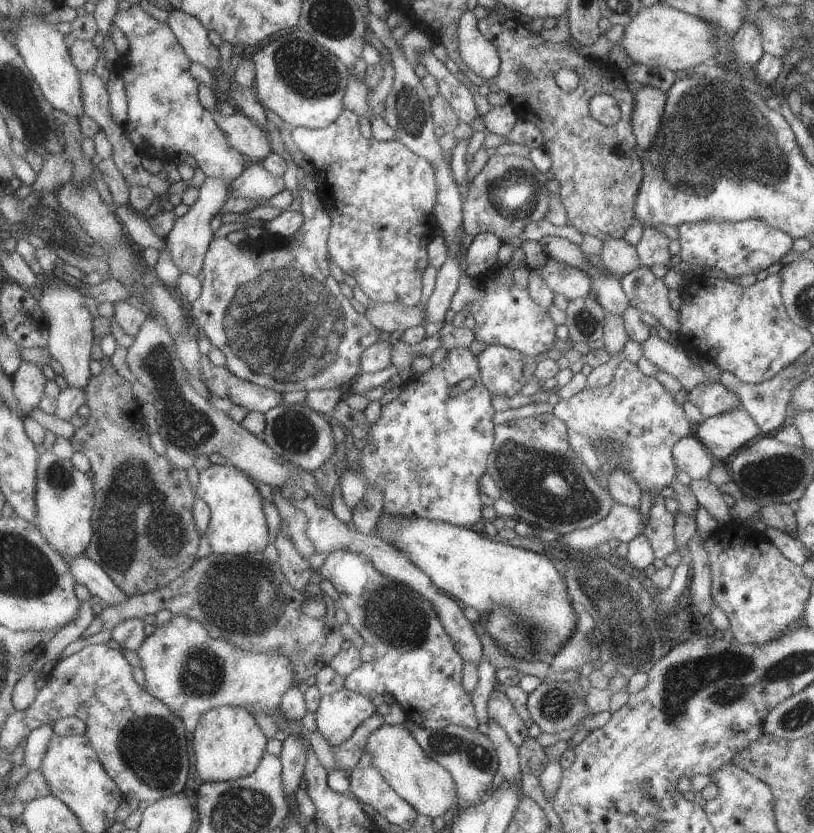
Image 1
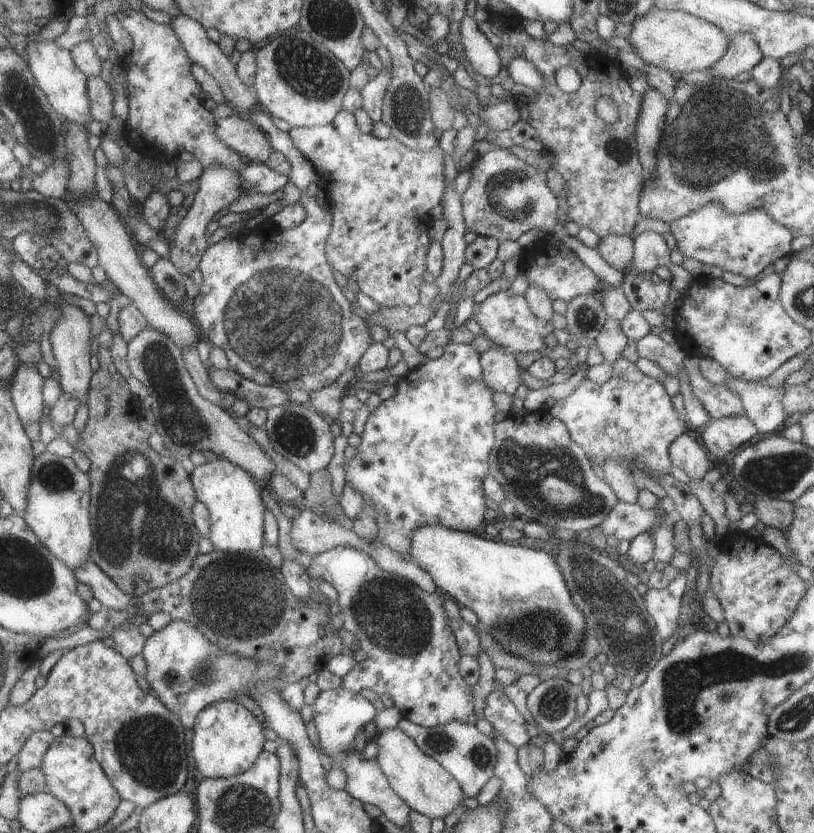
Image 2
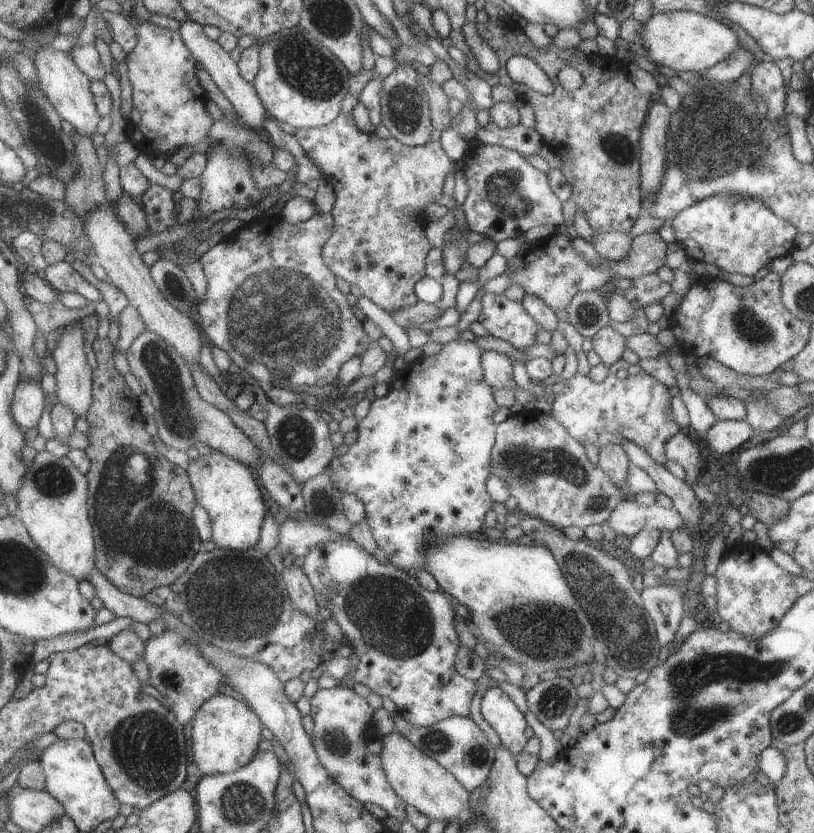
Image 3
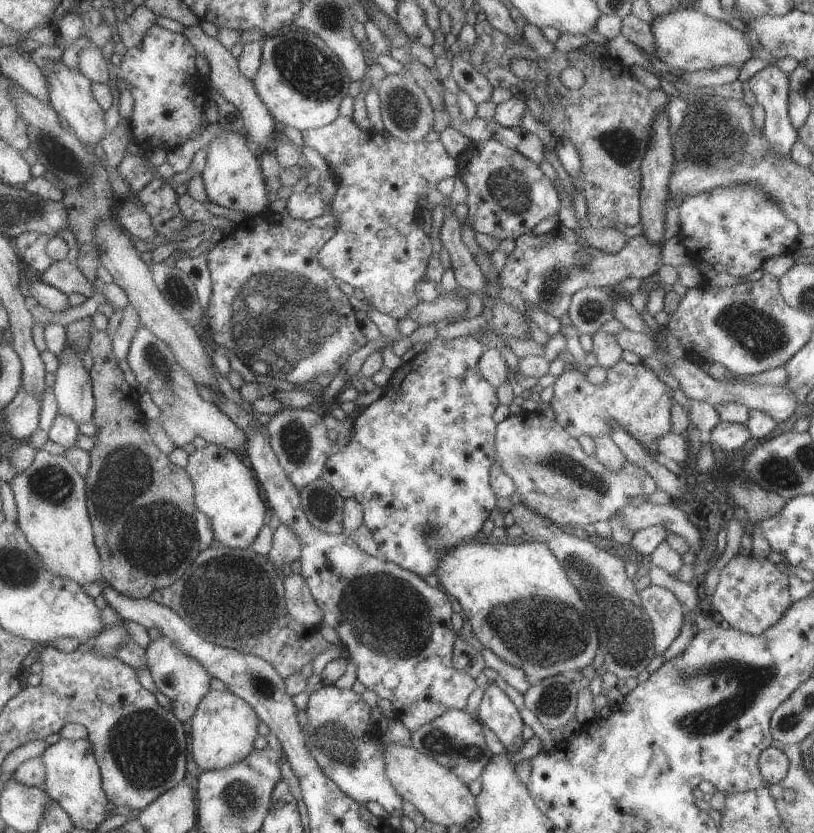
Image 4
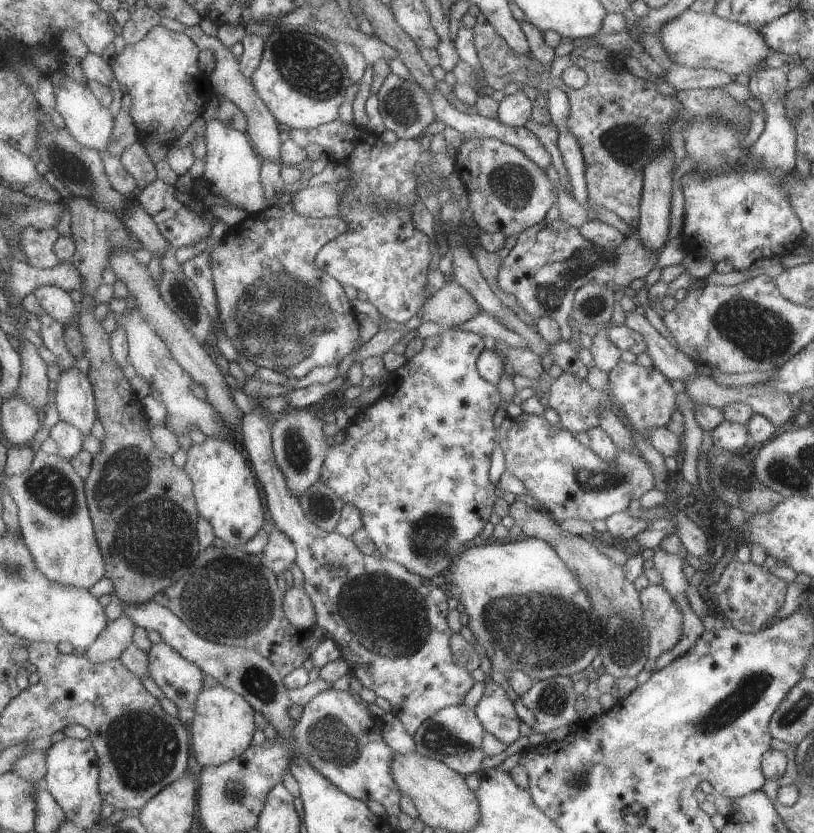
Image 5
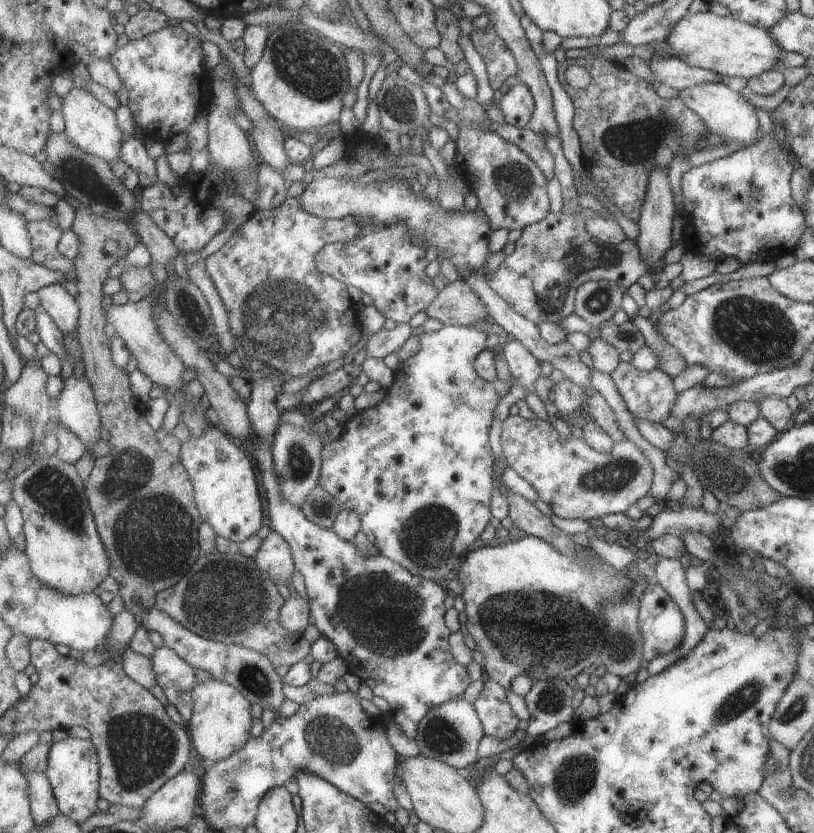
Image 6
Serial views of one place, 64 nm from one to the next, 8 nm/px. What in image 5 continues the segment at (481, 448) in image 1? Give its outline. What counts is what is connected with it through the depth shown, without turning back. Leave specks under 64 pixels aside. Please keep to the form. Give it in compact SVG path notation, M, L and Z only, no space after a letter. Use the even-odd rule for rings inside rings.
M447 327L440 334L425 338L423 341L422 351L408 360L409 368L399 368L395 372L395 376L389 377L383 395L372 405L358 410L349 427L345 430L345 440L341 444L331 443L320 480L325 482L329 488L333 488L345 504L353 504L361 510L364 529L382 557L399 562L410 572L432 580L435 576L445 575L449 572L449 567L456 563L456 560L469 546L469 542L475 540L481 534L481 530L485 528L485 524L493 516L495 502L500 496L499 489L493 486L493 482L489 478L491 458L493 458L493 448L495 448L497 438L493 416L495 416L497 408L501 406L503 396L497 385L491 384L479 373L477 364L481 354L486 350L483 336L458 327Z

